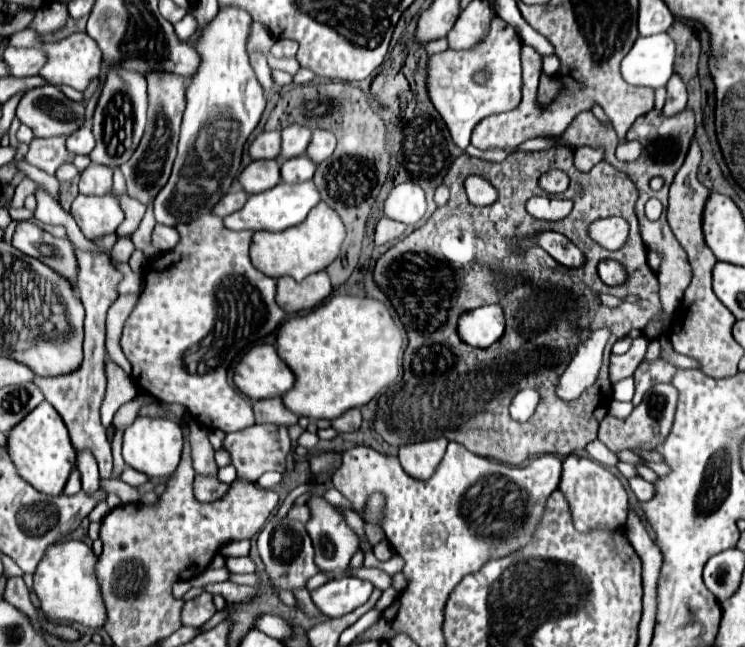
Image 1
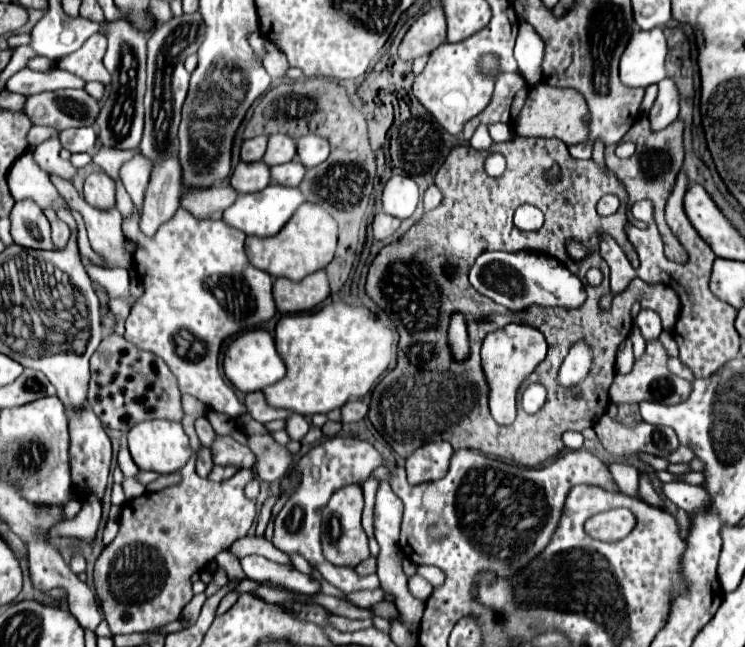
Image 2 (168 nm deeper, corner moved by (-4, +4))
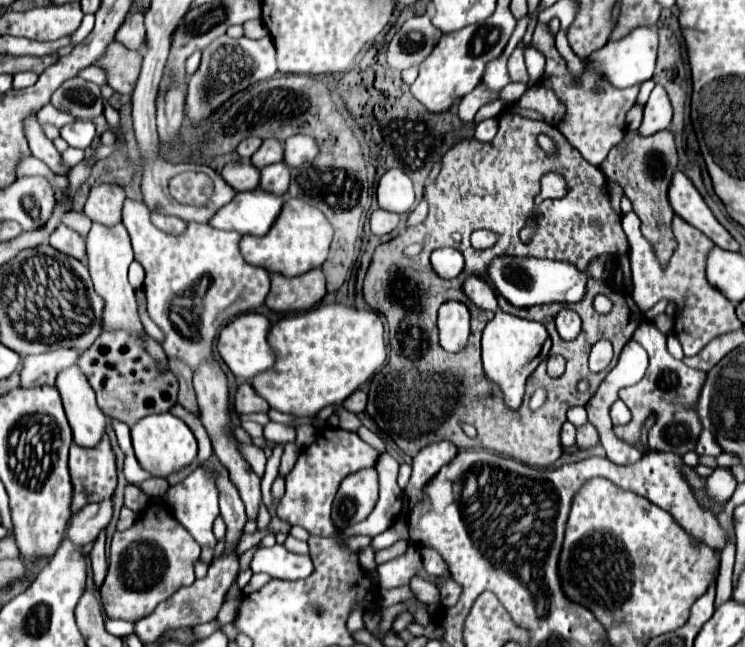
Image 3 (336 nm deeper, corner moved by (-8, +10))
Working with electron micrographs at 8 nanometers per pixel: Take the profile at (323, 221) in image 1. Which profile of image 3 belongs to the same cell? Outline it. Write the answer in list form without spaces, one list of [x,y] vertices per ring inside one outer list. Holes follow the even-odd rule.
[[[287,197],[287,205],[283,205],[283,217],[275,221],[273,229],[263,237],[251,237],[251,235],[241,237],[239,251],[243,253],[243,259],[251,265],[259,265],[269,273],[295,277],[311,271],[313,267],[323,265],[329,253],[331,239],[333,239],[333,227],[319,209],[307,205],[305,201]]]

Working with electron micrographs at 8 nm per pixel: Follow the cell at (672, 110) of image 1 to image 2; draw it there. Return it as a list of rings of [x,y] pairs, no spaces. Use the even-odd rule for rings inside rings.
[[[663,79],[659,83],[659,97],[649,113],[653,131],[667,127],[669,123],[673,123],[679,117],[679,99],[681,99],[681,95],[679,95],[679,89],[675,87],[675,81]]]

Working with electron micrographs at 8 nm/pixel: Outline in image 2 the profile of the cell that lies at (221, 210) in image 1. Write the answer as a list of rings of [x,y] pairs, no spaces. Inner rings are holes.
[[[225,183],[211,187],[211,191],[191,191],[189,195],[181,195],[181,207],[199,219],[221,219],[223,211],[235,203],[237,191]]]

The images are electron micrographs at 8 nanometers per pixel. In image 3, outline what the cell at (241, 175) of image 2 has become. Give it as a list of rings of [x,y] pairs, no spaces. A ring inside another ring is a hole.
[[[233,161],[227,163],[221,171],[221,177],[235,189],[257,189],[259,187],[259,169],[253,167],[249,161]]]

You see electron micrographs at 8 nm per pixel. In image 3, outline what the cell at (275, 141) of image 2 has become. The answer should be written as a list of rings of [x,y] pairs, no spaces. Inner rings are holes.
[[[265,139],[263,145],[251,157],[251,163],[257,169],[263,169],[263,167],[267,167],[271,163],[279,163],[279,161],[283,161],[283,145],[277,139]]]

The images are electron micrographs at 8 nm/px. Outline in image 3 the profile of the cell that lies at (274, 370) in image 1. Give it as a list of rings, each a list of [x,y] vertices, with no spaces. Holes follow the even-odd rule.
[[[243,313],[239,317],[235,317],[235,321],[227,323],[217,339],[217,351],[221,355],[221,359],[227,363],[227,367],[233,371],[235,377],[245,377],[251,379],[253,375],[267,371],[273,365],[273,351],[267,343],[267,335],[269,335],[269,321],[265,315],[261,313]]]

